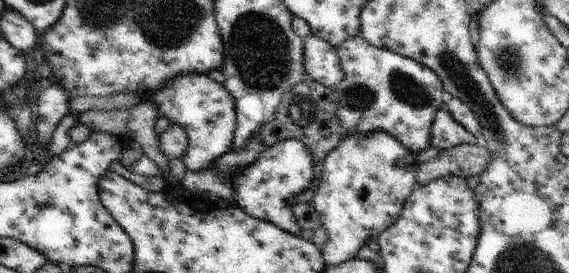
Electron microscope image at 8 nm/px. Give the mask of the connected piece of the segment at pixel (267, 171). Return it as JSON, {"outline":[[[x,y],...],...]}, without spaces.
{"outline":[[[286,139],[271,146],[256,160],[252,172],[246,168],[236,172],[232,178],[234,202],[242,212],[254,218],[271,222],[292,236],[302,233],[290,208],[290,200],[312,186],[314,180],[314,158],[309,147],[296,139]]]}

